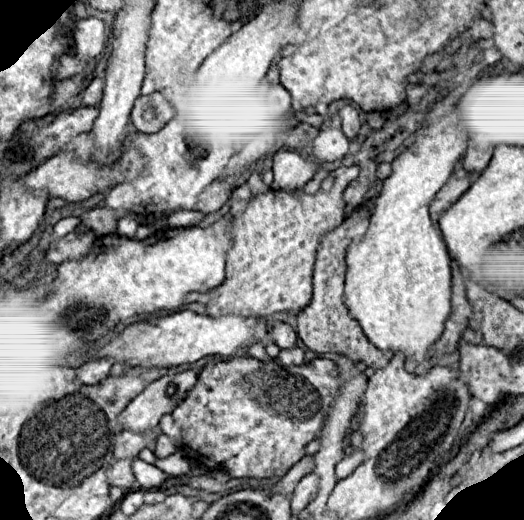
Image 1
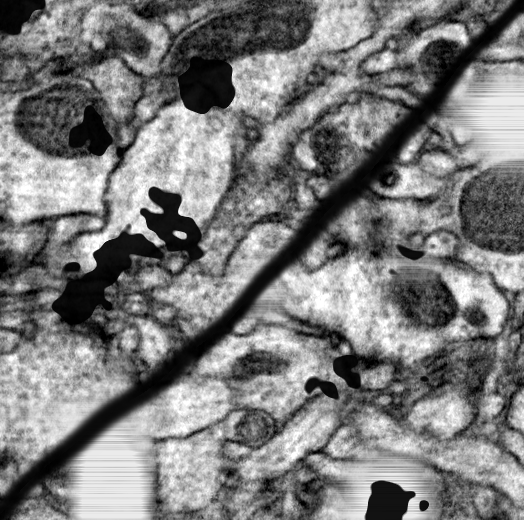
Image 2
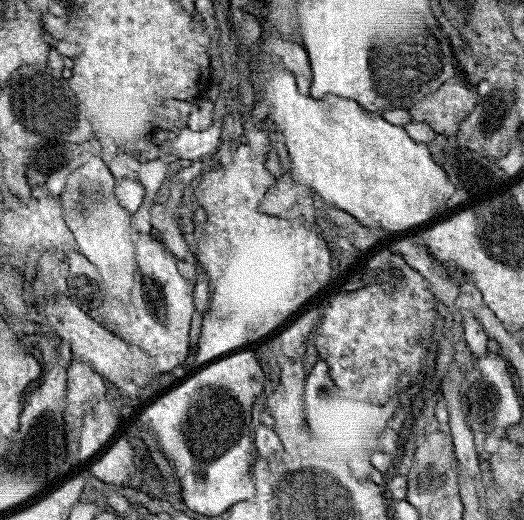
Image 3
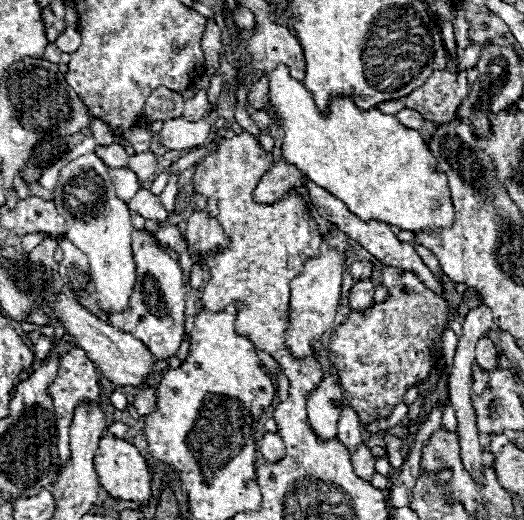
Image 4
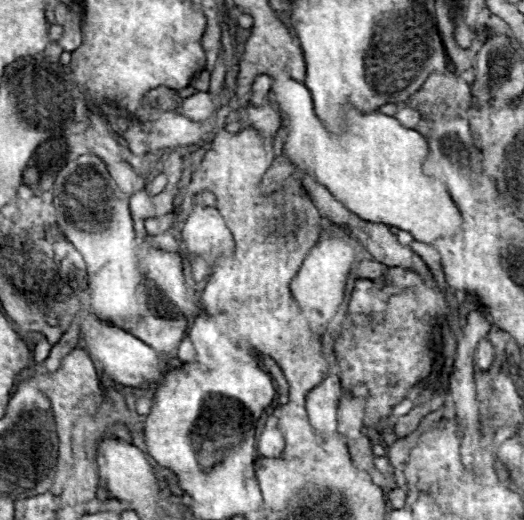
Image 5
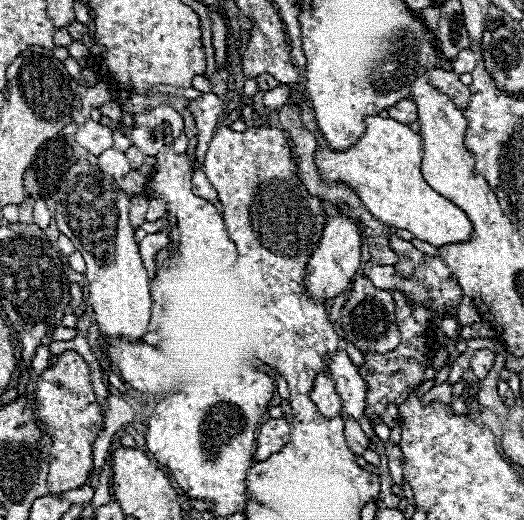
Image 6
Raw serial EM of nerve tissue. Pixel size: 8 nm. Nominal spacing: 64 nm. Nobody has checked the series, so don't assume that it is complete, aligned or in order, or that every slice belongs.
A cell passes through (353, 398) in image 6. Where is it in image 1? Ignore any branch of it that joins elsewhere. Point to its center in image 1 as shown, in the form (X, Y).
(127, 446)

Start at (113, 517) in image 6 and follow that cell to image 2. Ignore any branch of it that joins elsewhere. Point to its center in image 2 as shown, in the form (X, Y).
(516, 442)

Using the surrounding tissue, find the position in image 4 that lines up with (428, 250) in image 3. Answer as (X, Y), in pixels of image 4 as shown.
(439, 266)

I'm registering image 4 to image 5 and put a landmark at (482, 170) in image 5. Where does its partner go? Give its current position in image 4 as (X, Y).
(482, 170)

